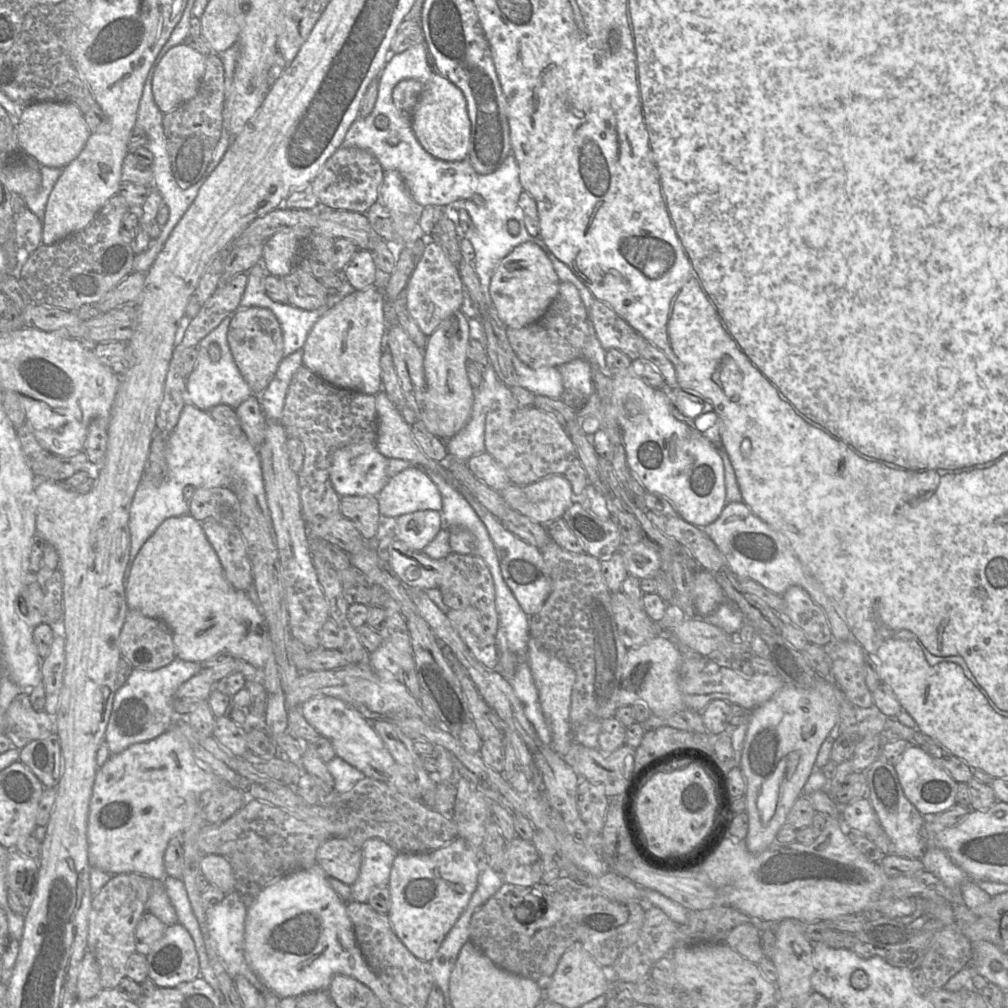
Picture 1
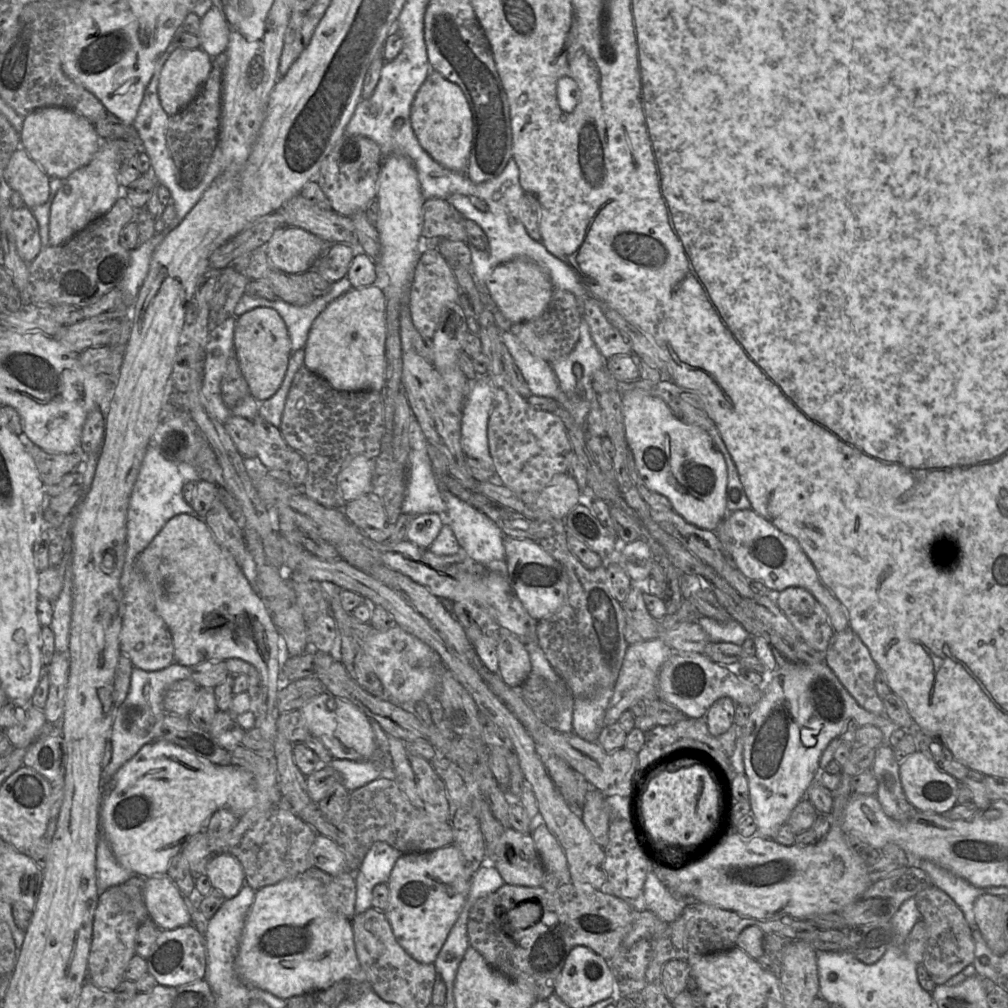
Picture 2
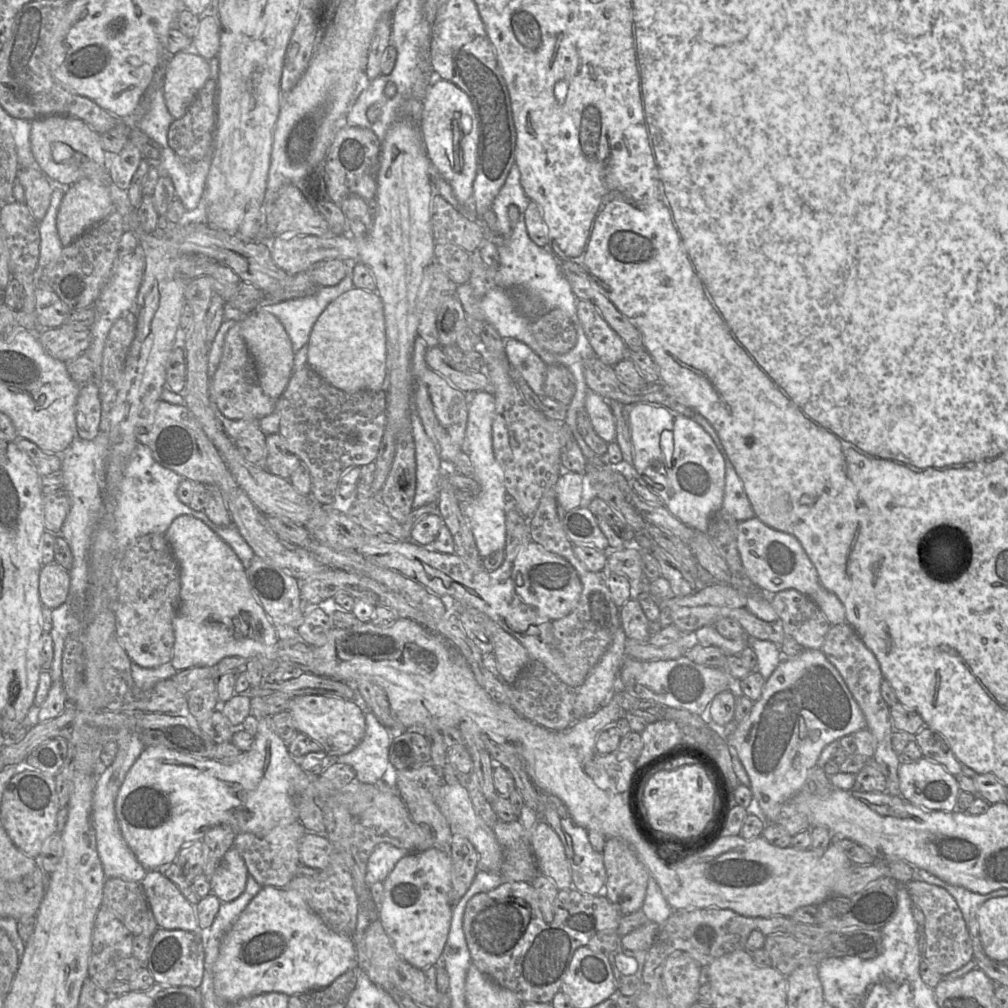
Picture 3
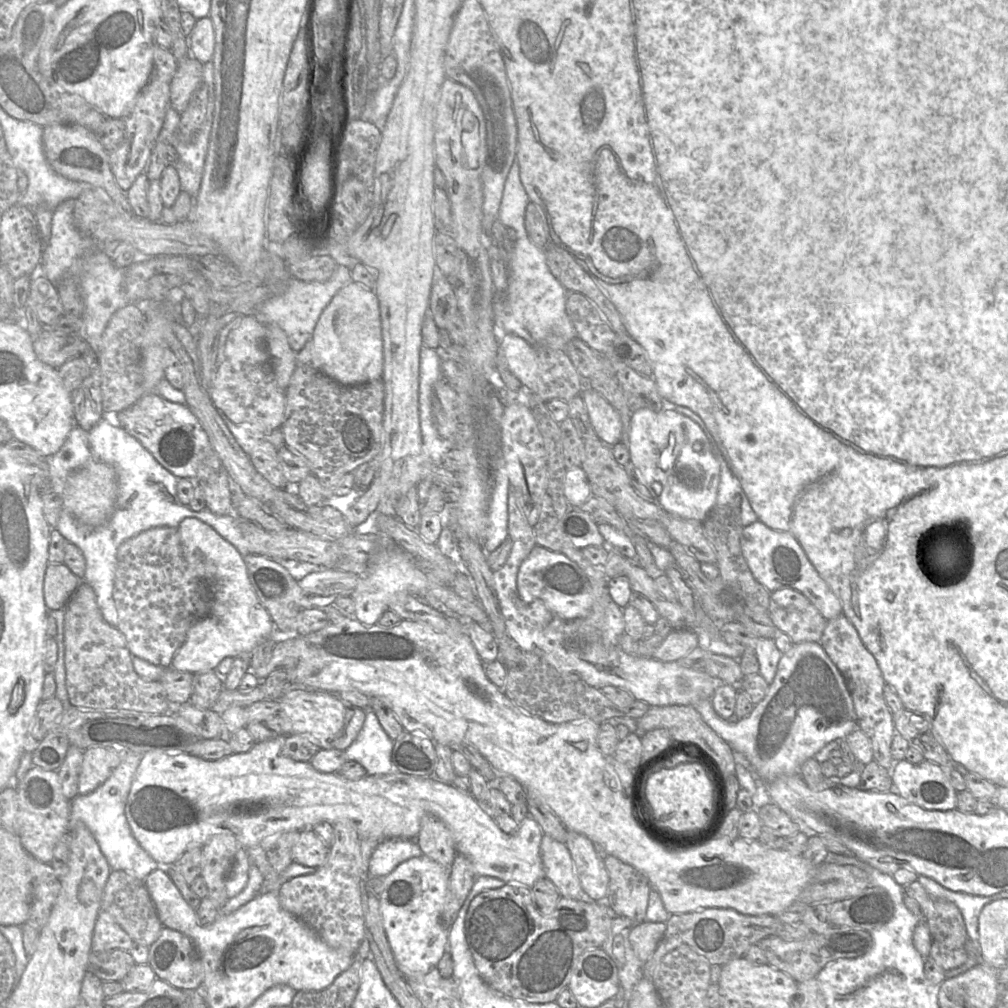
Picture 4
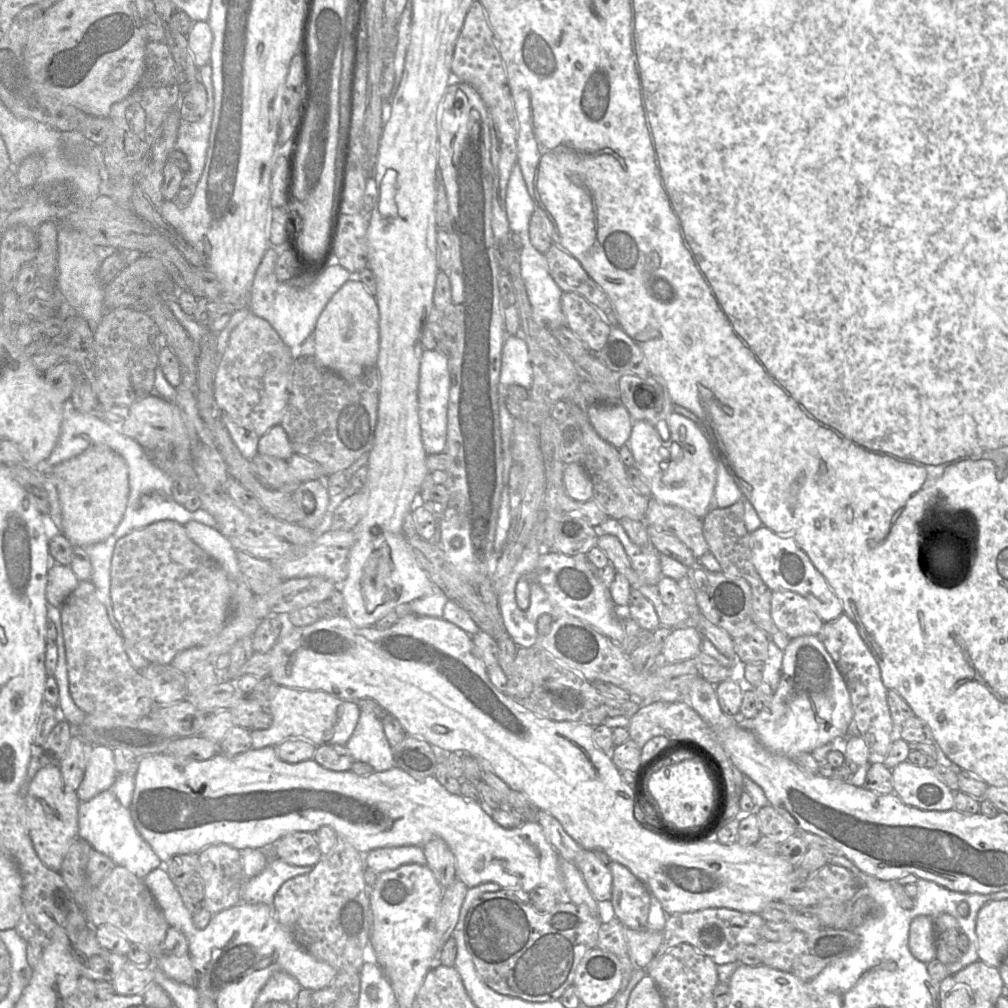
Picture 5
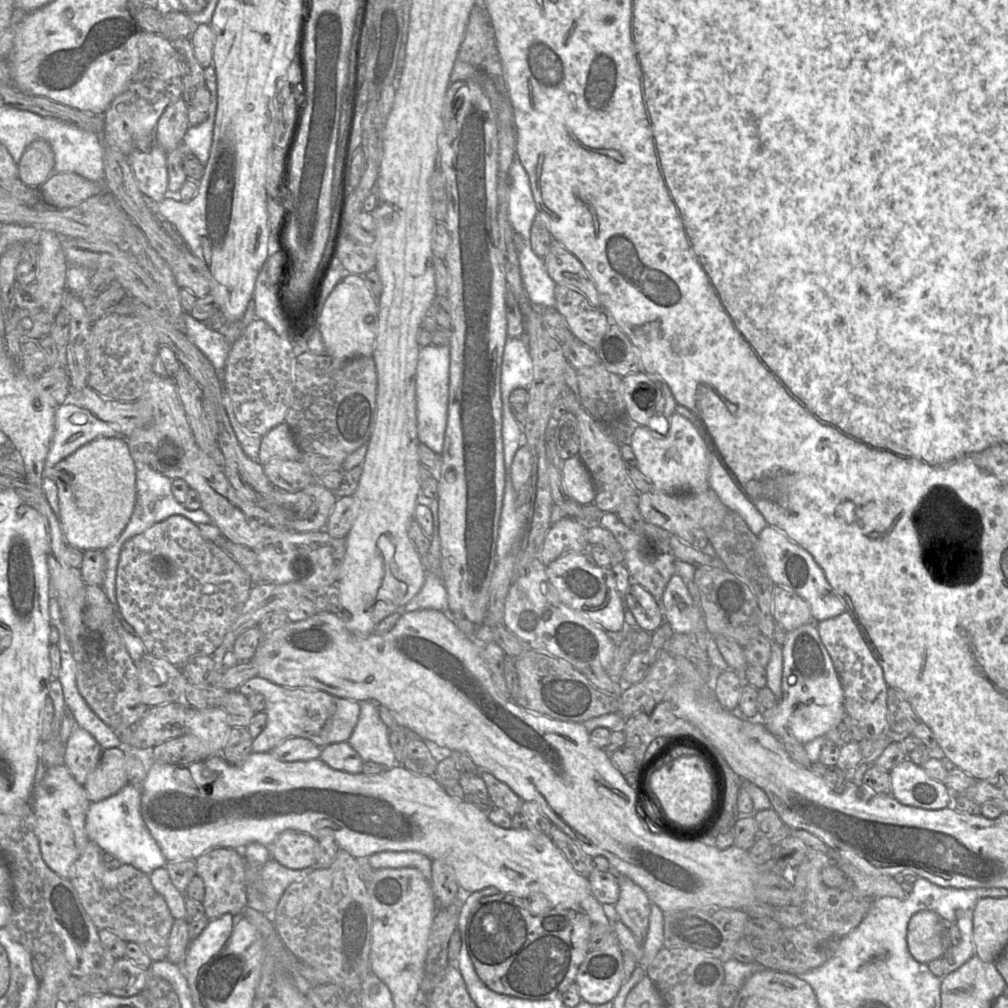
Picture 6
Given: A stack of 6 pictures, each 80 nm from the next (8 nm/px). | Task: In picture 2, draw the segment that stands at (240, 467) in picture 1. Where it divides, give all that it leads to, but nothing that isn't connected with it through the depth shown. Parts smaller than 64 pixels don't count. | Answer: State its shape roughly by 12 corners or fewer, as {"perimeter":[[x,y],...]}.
{"perimeter":[[148,446],[129,500],[126,588],[138,555],[178,514],[182,495],[200,479]]}

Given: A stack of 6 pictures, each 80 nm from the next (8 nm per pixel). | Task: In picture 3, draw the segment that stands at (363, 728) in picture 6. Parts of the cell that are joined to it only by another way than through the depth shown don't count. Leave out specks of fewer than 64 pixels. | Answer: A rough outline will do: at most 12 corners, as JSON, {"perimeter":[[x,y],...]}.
{"perimeter":[[372,712],[366,731],[336,763],[375,784],[390,762],[392,737]]}

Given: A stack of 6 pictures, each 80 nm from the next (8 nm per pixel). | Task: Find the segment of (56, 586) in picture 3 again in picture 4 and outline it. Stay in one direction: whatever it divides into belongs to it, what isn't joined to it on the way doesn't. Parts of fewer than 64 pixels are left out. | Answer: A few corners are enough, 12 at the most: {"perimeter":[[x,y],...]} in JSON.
{"perimeter":[[49,563],[43,595],[63,609],[81,580],[64,563]]}

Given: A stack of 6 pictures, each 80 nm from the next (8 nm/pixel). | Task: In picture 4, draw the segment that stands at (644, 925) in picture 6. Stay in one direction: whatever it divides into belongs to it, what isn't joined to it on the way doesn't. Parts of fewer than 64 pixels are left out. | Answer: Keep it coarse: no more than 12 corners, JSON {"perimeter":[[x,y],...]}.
{"perimeter":[[608,855],[606,905],[613,915],[645,921],[651,885]]}

